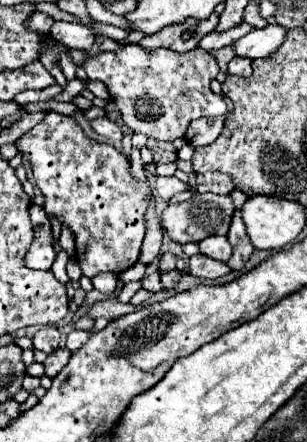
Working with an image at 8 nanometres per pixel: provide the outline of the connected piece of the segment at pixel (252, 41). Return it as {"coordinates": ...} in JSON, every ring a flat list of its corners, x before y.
{"coordinates":[[268,24,266,28,252,30,250,34,234,42,234,48,236,48,236,54,242,58,250,58,250,60,268,58,284,44,286,34,288,34,288,28,280,24]]}

